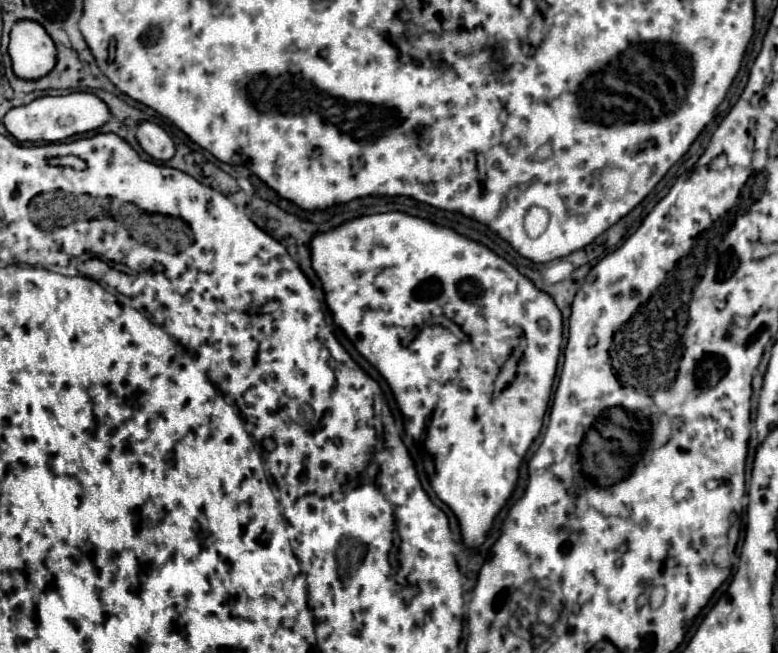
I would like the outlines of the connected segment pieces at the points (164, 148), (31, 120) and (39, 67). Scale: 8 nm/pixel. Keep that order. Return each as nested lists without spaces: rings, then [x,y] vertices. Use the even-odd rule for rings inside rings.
[[[144,121],[138,125],[136,139],[138,139],[140,147],[152,159],[158,159],[158,161],[168,161],[174,157],[176,152],[174,141],[170,135],[162,127],[158,127],[156,123],[150,123],[150,121]]]
[[[68,93],[58,97],[40,97],[28,105],[14,107],[6,113],[4,125],[18,141],[62,141],[74,133],[86,133],[102,127],[110,117],[104,101],[92,93]]]
[[[18,21],[10,33],[8,53],[16,77],[38,81],[56,67],[56,47],[42,25]]]

